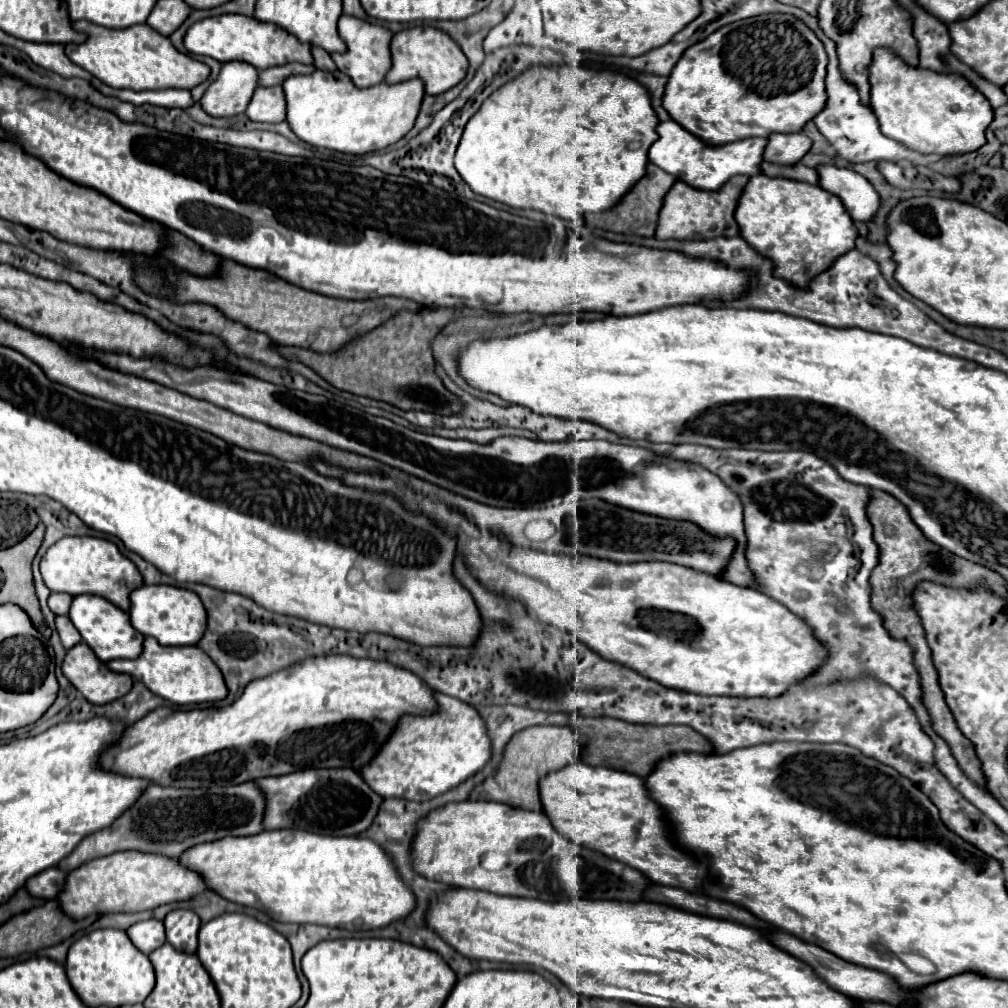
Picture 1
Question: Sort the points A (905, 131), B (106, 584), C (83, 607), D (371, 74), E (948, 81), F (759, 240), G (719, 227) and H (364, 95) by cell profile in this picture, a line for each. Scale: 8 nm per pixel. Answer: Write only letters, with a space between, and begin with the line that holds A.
A E
B
C
D
F
G
H

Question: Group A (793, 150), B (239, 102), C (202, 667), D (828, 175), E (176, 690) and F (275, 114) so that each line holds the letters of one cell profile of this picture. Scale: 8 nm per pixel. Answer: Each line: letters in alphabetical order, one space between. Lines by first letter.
A
B
C E
D
F

